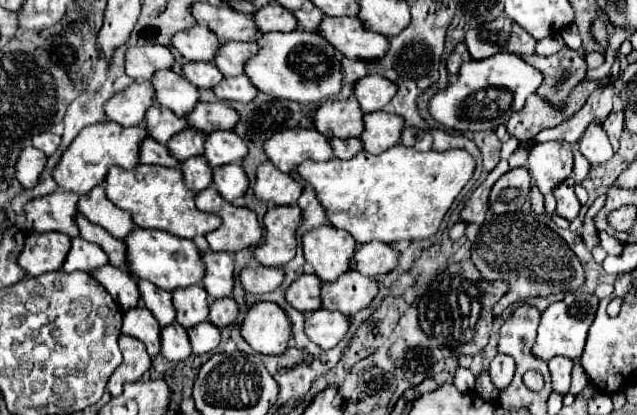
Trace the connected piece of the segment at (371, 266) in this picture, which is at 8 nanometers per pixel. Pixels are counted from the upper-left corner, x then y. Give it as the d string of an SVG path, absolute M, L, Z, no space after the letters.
M374 241L358 245L352 257L352 269L360 271L366 277L380 279L384 273L392 271L396 267L398 253L390 249L386 243Z

